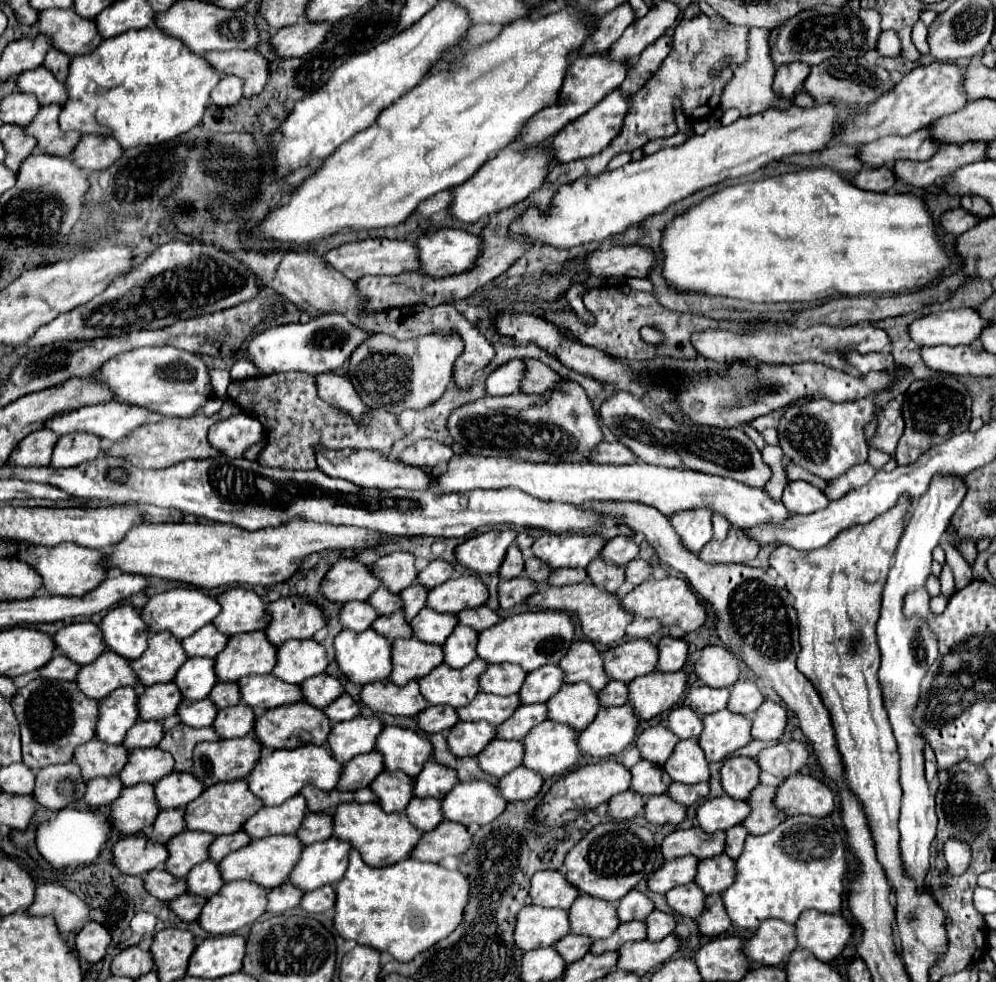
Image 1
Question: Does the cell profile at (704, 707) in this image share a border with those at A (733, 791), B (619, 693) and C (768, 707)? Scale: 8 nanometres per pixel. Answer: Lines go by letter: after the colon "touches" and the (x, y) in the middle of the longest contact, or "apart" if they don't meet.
A: apart
B: apart
C: apart

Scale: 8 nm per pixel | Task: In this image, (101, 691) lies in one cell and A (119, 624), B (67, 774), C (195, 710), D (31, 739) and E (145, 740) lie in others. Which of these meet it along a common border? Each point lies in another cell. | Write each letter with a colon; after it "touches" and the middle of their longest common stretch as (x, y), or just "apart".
A: touches (117, 654)
B: apart
C: apart
D: touches (83, 692)
E: apart

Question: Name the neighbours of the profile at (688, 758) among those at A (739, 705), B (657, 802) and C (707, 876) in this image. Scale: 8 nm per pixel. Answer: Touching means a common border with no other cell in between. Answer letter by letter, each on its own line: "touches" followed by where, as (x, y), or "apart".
A: apart
B: apart
C: apart

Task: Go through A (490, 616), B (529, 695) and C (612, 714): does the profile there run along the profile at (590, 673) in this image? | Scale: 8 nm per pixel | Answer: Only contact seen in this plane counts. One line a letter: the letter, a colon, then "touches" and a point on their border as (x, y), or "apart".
A: apart
B: touches (562, 672)
C: apart

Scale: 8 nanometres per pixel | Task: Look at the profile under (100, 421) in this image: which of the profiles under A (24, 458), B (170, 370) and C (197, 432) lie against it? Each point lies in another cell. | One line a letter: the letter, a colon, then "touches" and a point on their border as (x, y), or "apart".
A: touches (51, 431)
B: touches (138, 406)
C: touches (134, 429)

